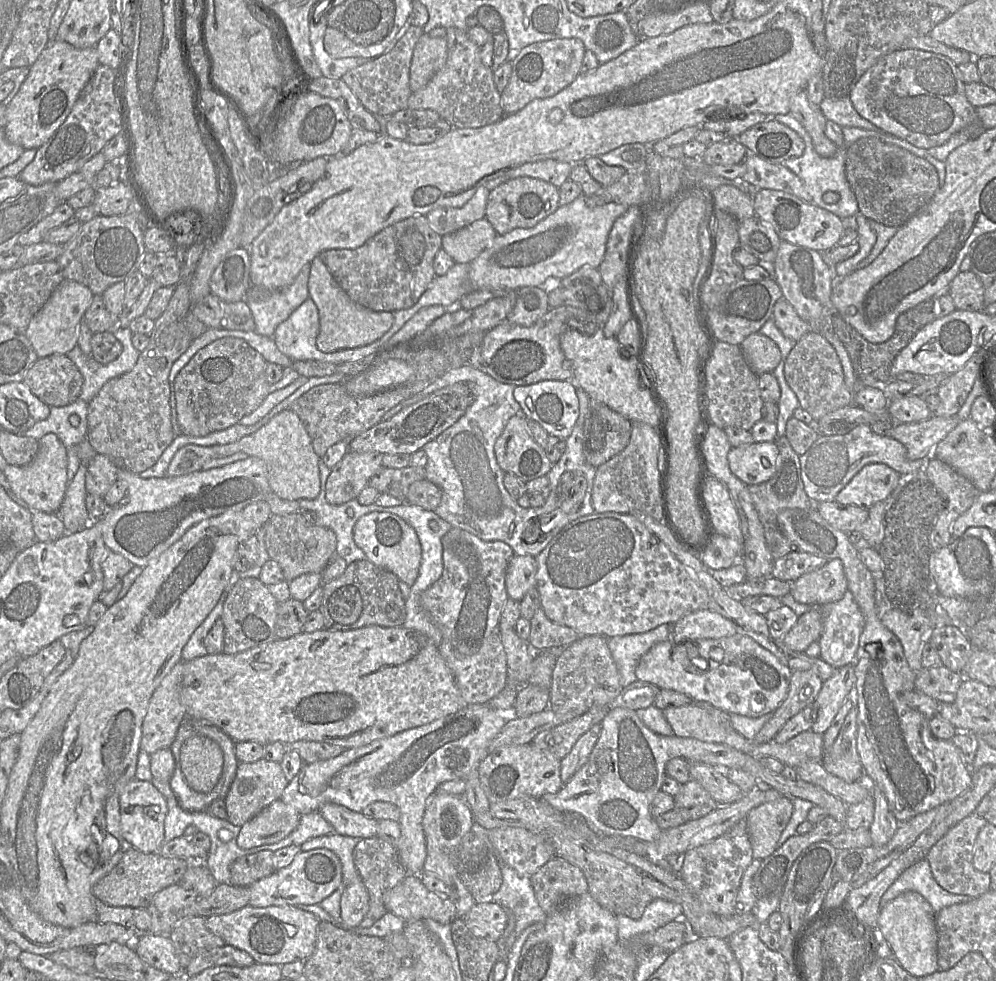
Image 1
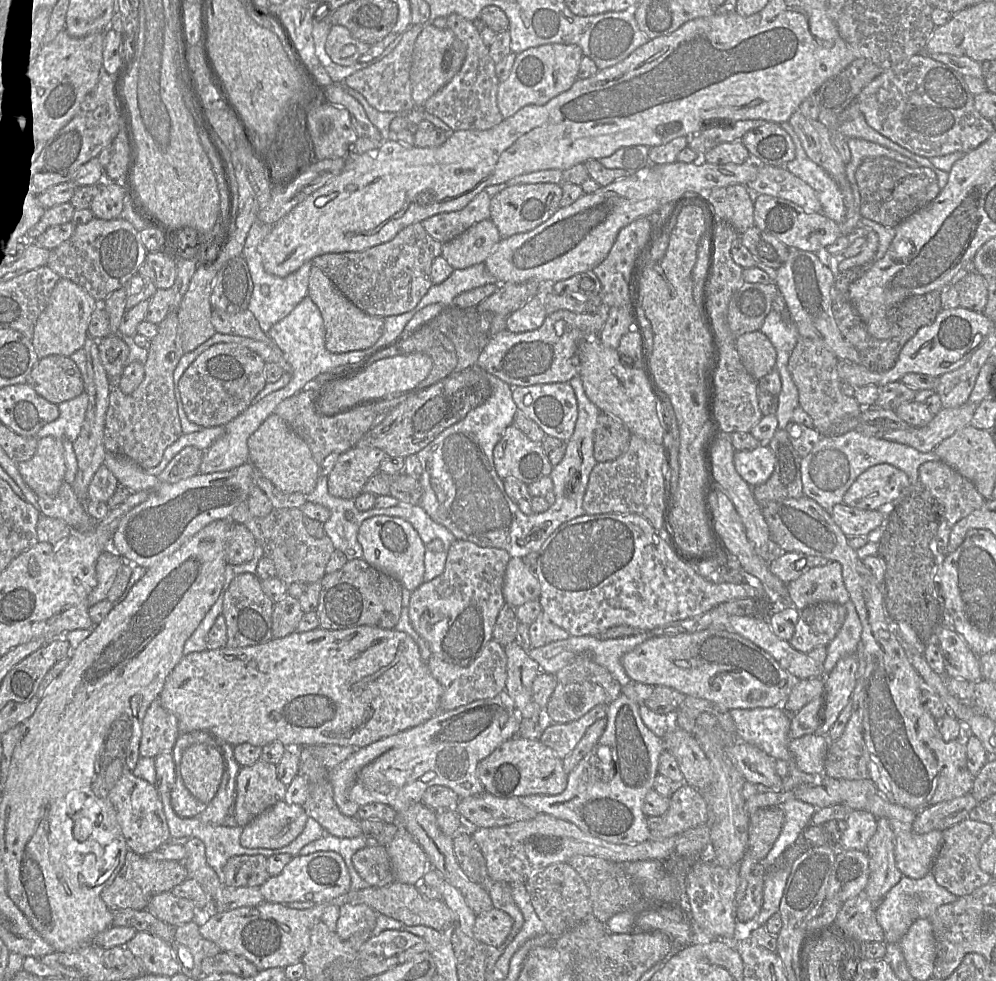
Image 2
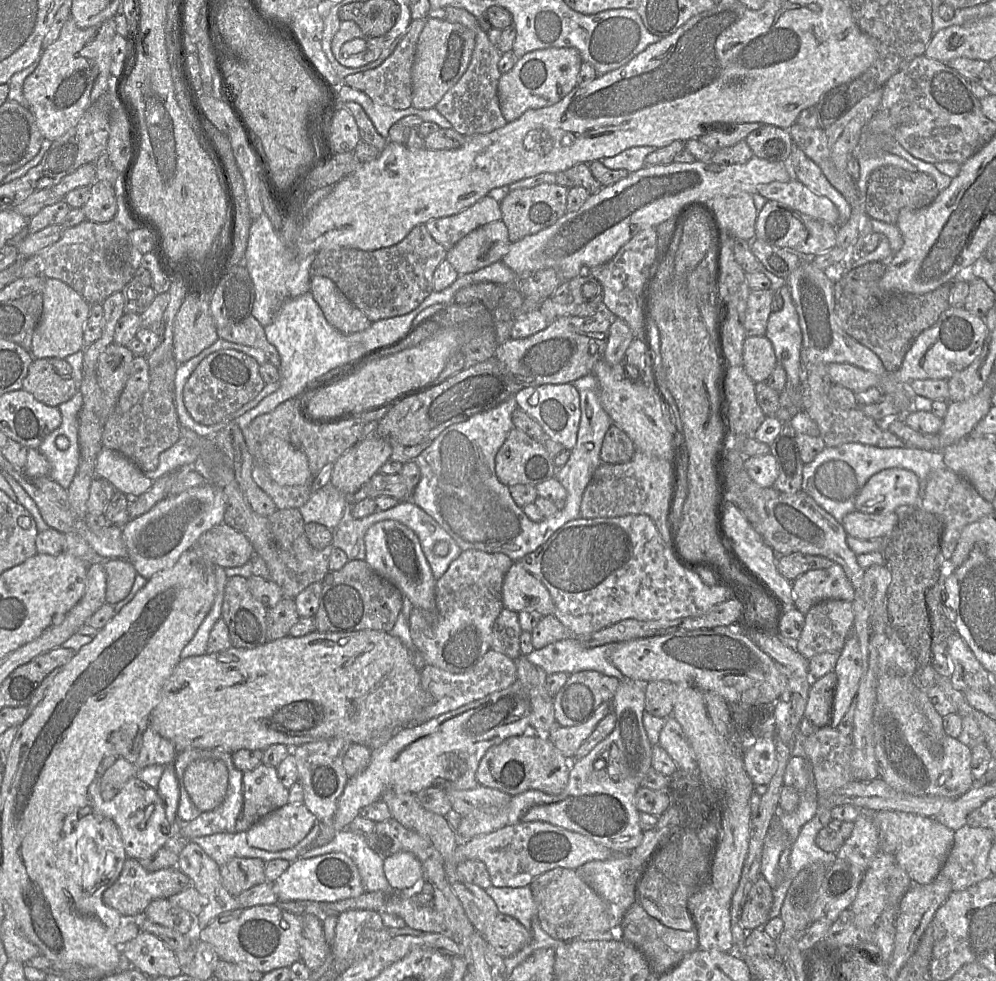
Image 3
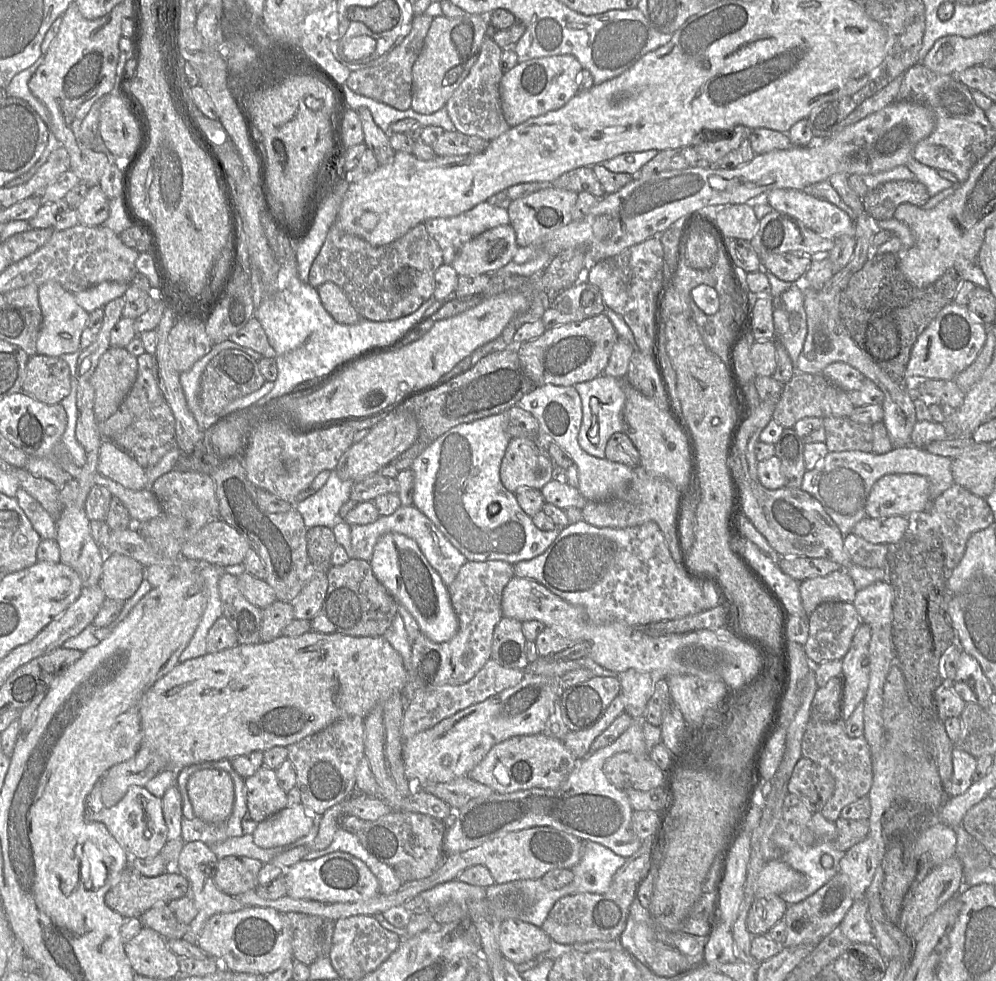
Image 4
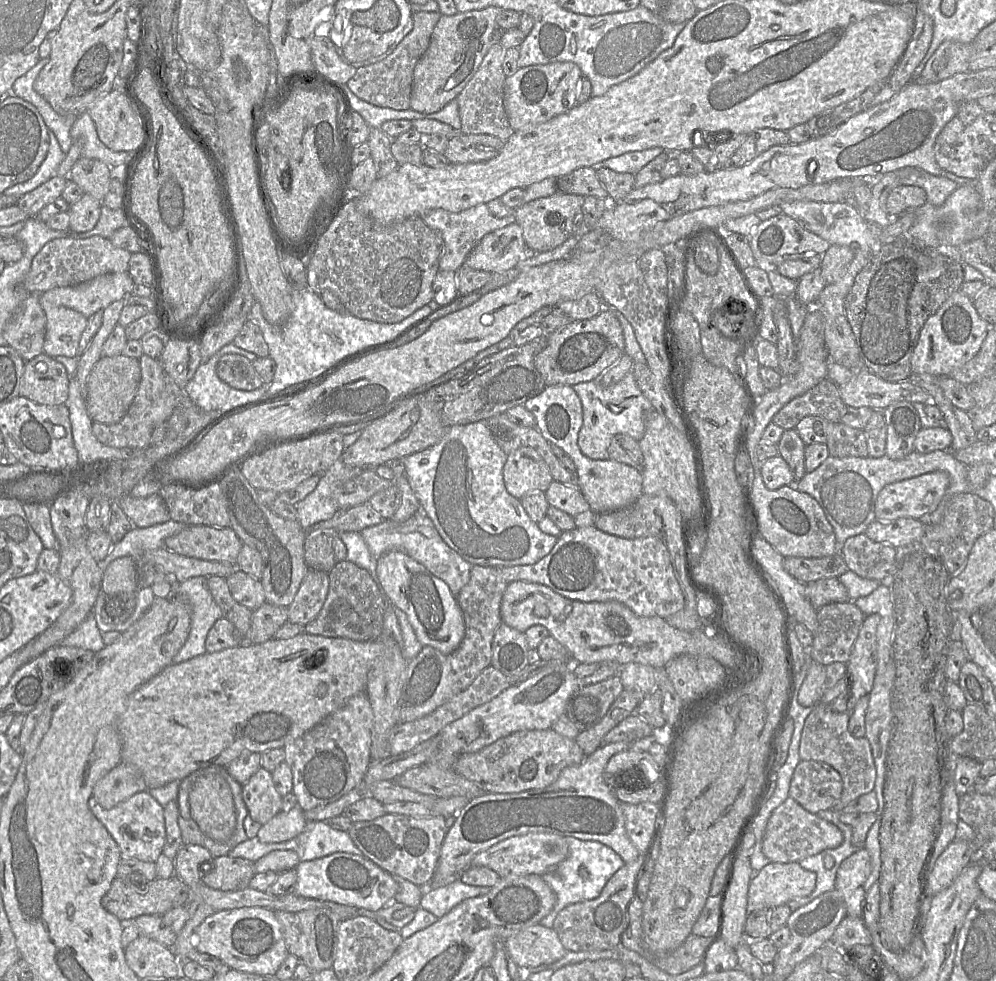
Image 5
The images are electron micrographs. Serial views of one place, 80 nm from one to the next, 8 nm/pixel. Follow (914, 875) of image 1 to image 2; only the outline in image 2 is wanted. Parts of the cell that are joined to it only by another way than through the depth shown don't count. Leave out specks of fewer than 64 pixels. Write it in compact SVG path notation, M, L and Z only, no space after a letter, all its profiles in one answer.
M932 871L921 879L913 879L907 876L901 880L886 894L876 910L876 919L884 933L886 945L898 944L911 924L919 918L930 919L933 913L942 905L949 904L958 899L958 896L939 885Z

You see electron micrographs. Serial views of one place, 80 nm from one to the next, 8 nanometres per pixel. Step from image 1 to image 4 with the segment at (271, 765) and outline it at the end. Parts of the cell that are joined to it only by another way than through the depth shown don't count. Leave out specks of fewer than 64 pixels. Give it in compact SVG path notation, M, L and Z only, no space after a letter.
M265 765L245 778L245 795L248 813L256 822L287 806L287 792L279 786L276 771Z

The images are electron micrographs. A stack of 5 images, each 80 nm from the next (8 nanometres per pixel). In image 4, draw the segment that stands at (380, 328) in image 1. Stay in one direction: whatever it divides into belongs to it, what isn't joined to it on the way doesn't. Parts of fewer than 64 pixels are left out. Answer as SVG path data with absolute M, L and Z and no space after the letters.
M325 282L317 288L322 305L340 324L353 325L362 318L351 305L344 291L333 282Z

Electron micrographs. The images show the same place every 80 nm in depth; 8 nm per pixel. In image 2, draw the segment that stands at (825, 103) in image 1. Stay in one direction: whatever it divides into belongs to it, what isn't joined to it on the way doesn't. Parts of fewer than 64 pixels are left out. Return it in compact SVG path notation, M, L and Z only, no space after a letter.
M856 101L839 115L839 124L835 126L835 129L830 130L837 130L847 138L855 137L879 144L917 162L920 166L931 169L937 176L940 190L944 188L948 182L948 172L943 170L940 172L939 169L930 162L929 158L914 154L871 127L864 119Z

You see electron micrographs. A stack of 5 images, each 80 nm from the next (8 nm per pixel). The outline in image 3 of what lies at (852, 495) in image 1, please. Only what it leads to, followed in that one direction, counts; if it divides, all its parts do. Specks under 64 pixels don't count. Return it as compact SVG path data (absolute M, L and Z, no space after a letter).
M889 468L871 476L855 501L855 509L867 514L887 514L899 508L917 506L920 483L916 474Z

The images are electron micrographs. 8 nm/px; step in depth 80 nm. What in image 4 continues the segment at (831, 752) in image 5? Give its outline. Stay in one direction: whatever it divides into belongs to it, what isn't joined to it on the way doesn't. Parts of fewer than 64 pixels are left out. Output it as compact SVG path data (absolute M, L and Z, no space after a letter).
M838 718L839 721L836 722L818 722L818 721L814 721L812 719L809 720L809 722L807 723L803 738L802 738L802 743L801 743L801 754L802 757L808 758L811 761L817 763L818 765L824 767L826 770L829 771L829 773L833 776L834 780L835 780L835 789L833 792L833 795L830 797L830 799L826 802L826 804L823 806L823 808L820 810L821 814L824 816L825 819L827 819L830 822L835 822L837 820L837 818L840 816L840 812L841 810L848 804L858 800L859 798L863 797L863 796L867 796L868 793L870 792L870 789L872 787L872 782L873 782L873 770L872 770L872 756L871 756L871 750L869 748L869 745L867 743L867 741L865 740L865 738L862 737L849 737L845 731L845 722L841 721L841 718Z

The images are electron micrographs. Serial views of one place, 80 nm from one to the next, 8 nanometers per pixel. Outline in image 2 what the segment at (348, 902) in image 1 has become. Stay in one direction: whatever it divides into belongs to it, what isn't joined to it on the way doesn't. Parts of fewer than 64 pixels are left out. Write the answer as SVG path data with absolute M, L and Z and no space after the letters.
M342 903L337 921L336 933L342 940L348 940L361 931L373 931L378 913L371 907Z

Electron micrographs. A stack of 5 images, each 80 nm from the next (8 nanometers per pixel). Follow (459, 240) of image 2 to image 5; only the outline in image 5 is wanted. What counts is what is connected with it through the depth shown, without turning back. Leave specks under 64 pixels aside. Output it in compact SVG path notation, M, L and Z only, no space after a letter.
M518 223L488 233L466 258L464 265L490 273L515 268L524 259L526 243Z

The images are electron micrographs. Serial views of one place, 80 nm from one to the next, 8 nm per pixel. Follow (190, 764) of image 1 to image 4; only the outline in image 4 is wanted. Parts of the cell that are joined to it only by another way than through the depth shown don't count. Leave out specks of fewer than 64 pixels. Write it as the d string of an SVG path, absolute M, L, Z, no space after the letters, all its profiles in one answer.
M215 768L197 770L189 777L186 788L197 818L219 824L230 816L234 786L228 772Z

